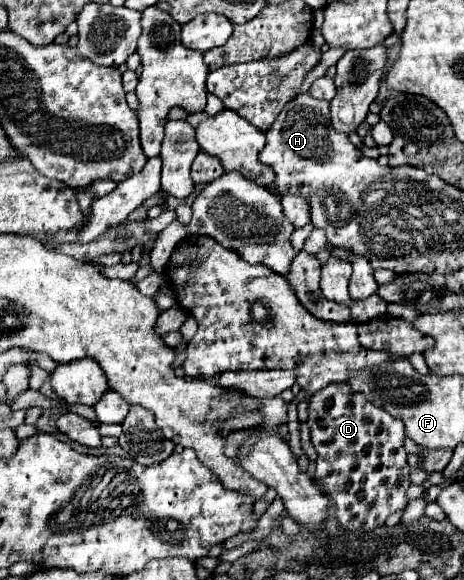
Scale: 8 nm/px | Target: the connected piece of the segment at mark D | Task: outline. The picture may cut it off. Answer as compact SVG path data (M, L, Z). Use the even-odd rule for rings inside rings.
M330 383L310 397L308 403L308 421L312 433L312 445L318 453L314 481L328 495L336 509L336 519L340 527L350 531L368 531L384 525L384 521L392 513L400 513L408 505L406 491L410 483L410 465L406 461L408 453L404 449L404 429L402 421L390 417L382 407L372 405L362 397L362 393L354 393L346 383Z

